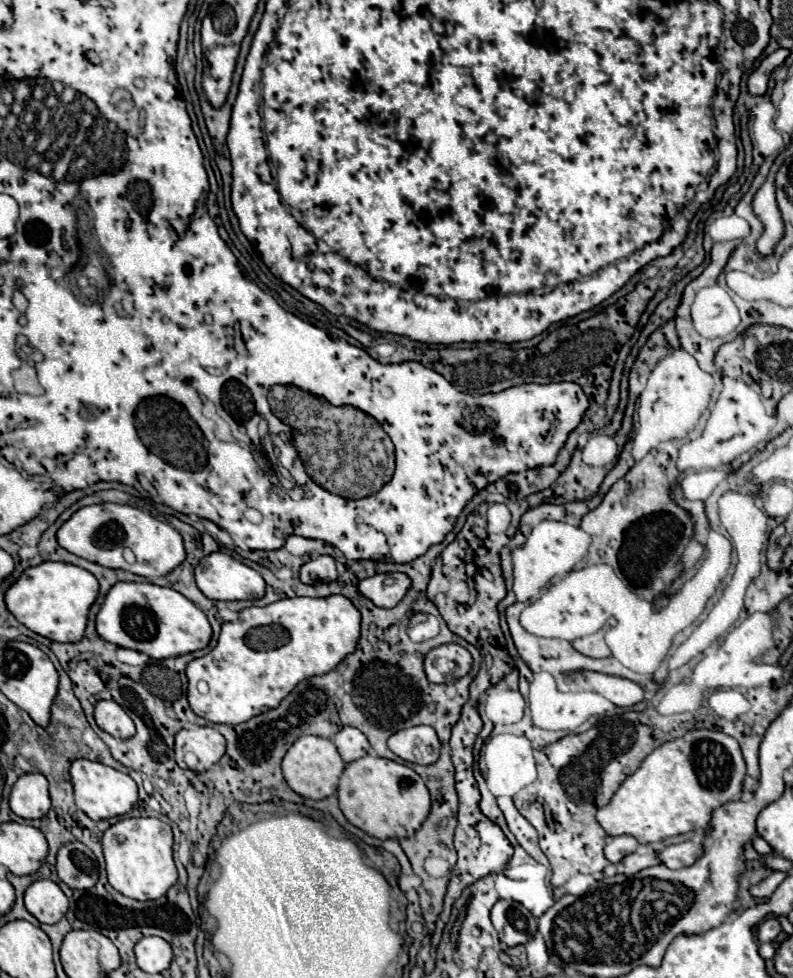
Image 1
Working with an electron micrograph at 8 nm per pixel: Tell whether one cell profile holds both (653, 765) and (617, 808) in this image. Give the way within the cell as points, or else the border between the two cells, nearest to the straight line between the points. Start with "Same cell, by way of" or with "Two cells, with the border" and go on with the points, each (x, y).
Same cell, by way of (644, 793)

